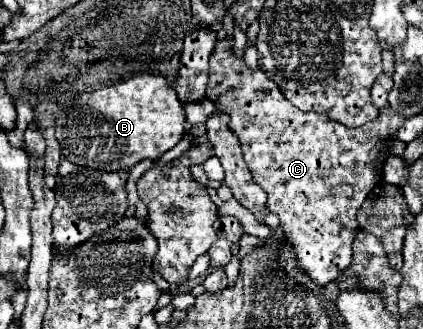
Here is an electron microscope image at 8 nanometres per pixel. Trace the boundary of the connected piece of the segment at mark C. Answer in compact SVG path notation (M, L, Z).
M228 37L216 43L206 97L230 115L230 129L242 143L252 179L268 193L268 209L278 215L300 267L312 281L326 285L352 263L356 211L382 179L384 161L404 153L406 143L396 137L404 117L386 107L372 123L348 129L328 115L304 113L284 99L264 71L250 69L232 49L234 41Z

